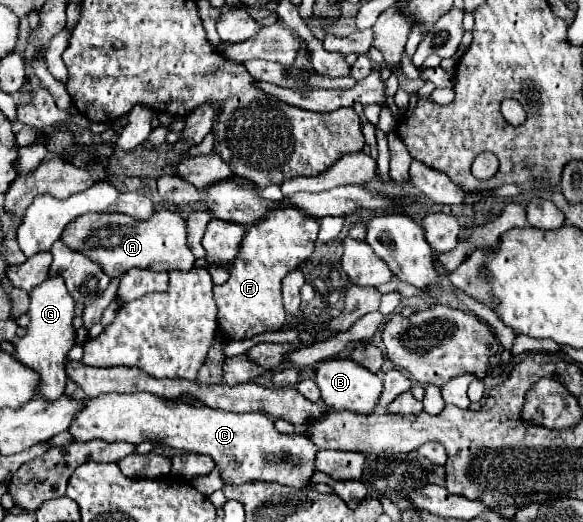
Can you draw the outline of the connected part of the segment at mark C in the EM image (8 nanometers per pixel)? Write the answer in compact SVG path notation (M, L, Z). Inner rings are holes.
M148 392L134 394L100 394L84 400L82 410L74 416L68 432L74 442L158 442L178 450L208 454L216 462L226 484L244 484L250 480L274 480L286 486L304 488L314 474L314 454L318 448L304 436L286 436L276 432L274 420L262 412L224 412L214 408L196 408L162 400Z

